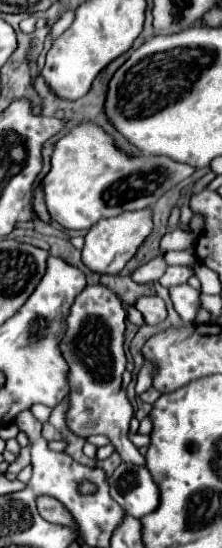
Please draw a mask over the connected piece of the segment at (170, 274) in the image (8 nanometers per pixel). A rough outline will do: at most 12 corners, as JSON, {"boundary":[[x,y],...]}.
{"boundary":[[167,267],[159,283],[173,287],[187,283],[191,267]]}

